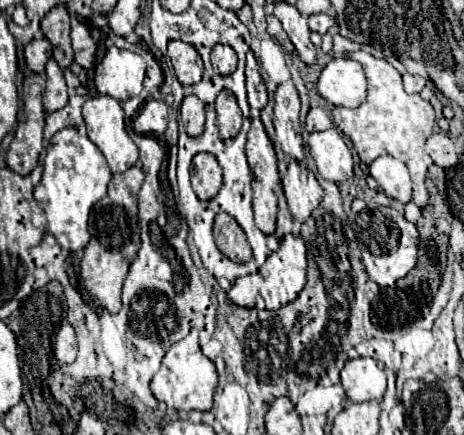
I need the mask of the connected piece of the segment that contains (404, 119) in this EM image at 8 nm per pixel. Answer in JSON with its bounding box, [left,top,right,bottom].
[332,52,434,210]

